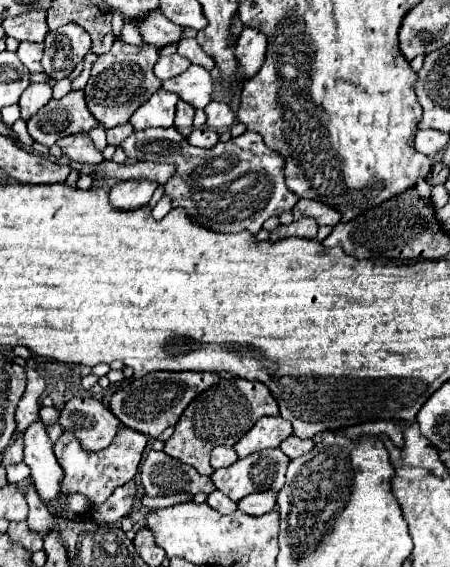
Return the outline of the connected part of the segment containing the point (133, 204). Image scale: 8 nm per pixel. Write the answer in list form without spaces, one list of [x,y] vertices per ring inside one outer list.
[[[119,181],[109,191],[109,201],[119,211],[135,211],[149,203],[149,199],[157,187],[159,187],[159,183],[153,183],[153,181],[145,181],[145,183]]]

